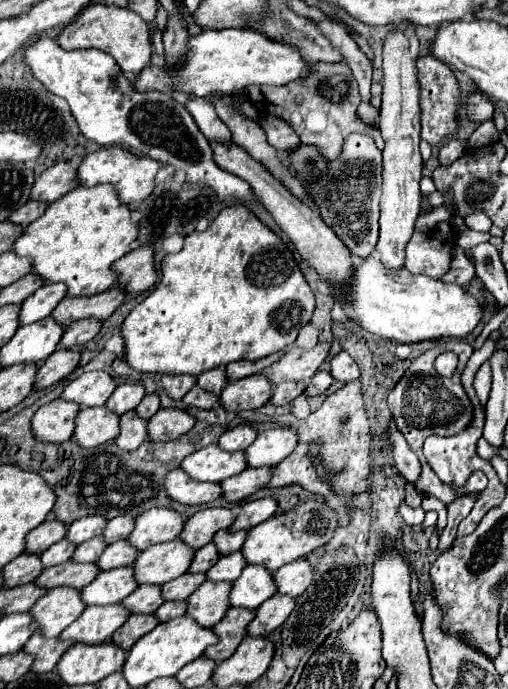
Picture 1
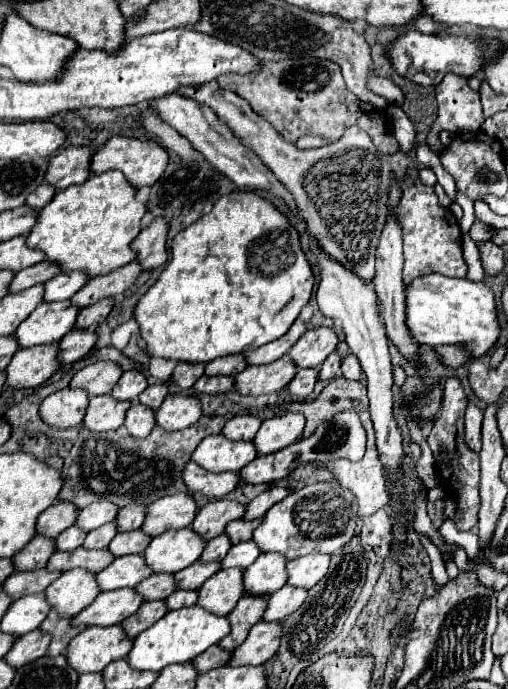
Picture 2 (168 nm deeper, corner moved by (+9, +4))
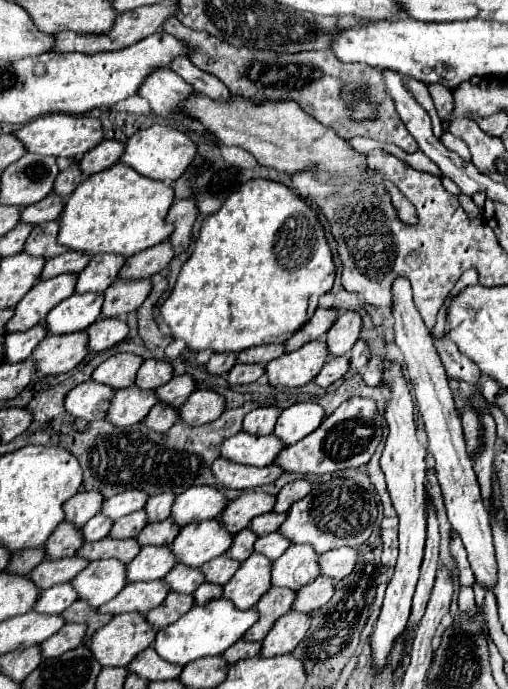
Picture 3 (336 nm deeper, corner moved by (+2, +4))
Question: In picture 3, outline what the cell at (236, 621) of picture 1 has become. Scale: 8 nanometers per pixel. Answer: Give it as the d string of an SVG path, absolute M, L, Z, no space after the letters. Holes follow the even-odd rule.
M272 587L254 607L258 611L258 621L256 625L252 625L246 631L246 637L242 637L244 641L262 641L266 637L266 633L270 631L270 627L274 625L274 621L290 611L290 605L294 601L294 591L292 589L280 589L280 587Z

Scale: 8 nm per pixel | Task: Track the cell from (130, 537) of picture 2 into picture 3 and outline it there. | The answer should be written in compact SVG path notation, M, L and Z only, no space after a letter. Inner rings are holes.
M170 519L158 521L158 523L148 523L146 529L142 529L142 533L136 537L136 541L140 547L146 547L146 545L162 547L162 545L170 545L170 541L178 535L178 531L180 529Z

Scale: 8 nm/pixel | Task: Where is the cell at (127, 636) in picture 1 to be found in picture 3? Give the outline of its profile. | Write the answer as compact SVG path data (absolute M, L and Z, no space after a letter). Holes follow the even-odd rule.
M168 593L168 597L162 601L162 605L154 607L152 611L146 613L146 621L156 627L162 629L174 621L178 621L184 613L190 611L190 607L194 605L194 597L192 595L182 595L182 593Z

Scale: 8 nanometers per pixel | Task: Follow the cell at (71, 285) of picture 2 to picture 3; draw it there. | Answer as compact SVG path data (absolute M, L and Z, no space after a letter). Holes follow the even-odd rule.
M98 255L92 257L90 263L78 273L78 281L76 281L76 293L102 293L108 285L112 285L116 281L116 273L118 269L124 265L124 257L118 255Z

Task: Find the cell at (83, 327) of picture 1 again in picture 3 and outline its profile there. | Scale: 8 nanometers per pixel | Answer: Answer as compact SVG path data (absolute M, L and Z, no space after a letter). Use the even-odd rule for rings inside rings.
M150 279L142 281L114 281L104 291L104 305L100 317L124 317L136 311L150 293Z

